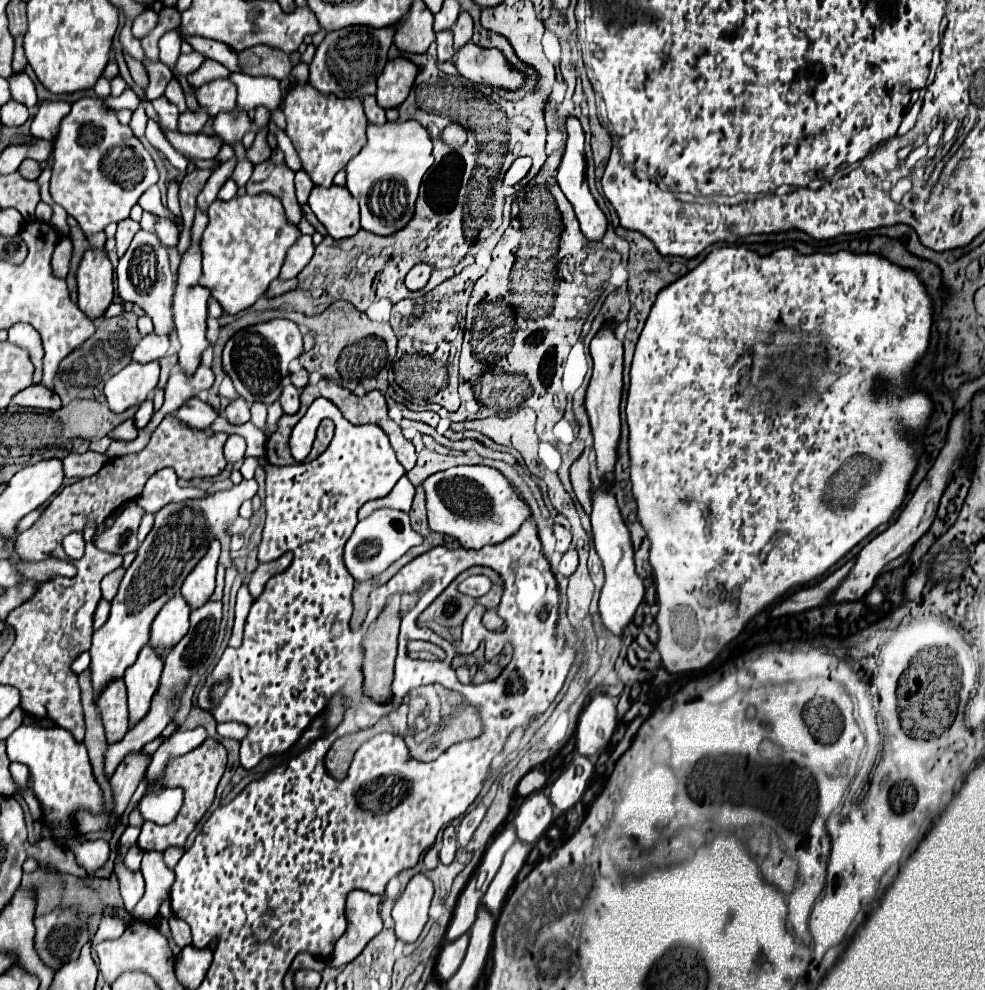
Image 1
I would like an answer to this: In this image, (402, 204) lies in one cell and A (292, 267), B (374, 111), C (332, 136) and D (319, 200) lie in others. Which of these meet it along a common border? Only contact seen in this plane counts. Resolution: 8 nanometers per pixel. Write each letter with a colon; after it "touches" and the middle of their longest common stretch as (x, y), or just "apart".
A: apart
B: touches (377, 123)
C: touches (360, 148)
D: touches (358, 203)

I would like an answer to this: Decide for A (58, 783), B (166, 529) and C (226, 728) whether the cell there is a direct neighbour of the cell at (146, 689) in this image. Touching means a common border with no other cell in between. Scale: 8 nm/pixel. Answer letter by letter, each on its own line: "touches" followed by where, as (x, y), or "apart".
A: apart
B: touches (134, 660)
C: apart

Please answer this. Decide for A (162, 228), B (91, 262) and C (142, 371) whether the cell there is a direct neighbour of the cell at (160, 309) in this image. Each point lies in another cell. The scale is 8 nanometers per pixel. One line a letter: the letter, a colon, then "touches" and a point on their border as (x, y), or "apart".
A: touches (160, 240)
B: touches (114, 281)
C: apart

